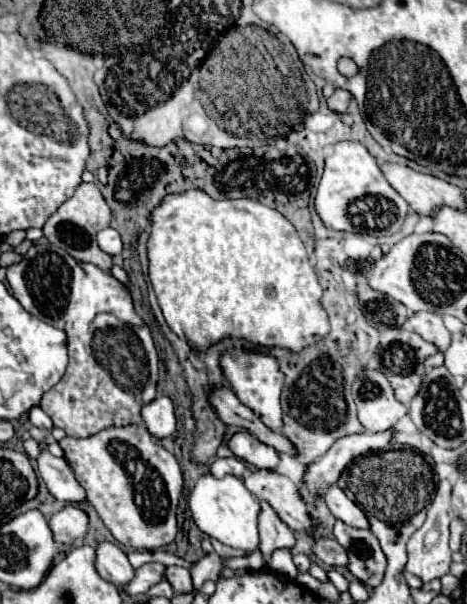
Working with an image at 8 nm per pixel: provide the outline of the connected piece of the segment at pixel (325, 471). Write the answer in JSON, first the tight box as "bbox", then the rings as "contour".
{"bbox":[301,430,393,498],"contour":[[[385,430],[383,436],[373,434],[353,434],[339,438],[325,456],[321,456],[315,464],[305,470],[301,494],[309,498],[309,494],[317,494],[323,486],[331,486],[339,480],[343,468],[357,456],[371,450],[385,450],[393,438],[393,430]]]}

